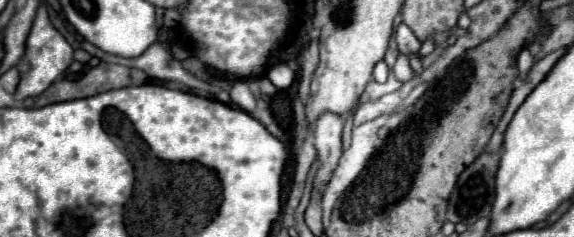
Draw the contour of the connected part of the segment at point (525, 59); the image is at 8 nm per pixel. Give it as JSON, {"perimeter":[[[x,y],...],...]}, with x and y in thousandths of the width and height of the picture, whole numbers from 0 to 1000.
{"perimeter":[[[909,211],[906,219],[906,236],[902,236],[902,295],[906,295],[906,329],[909,338],[916,338],[916,321],[920,321],[920,304],[927,295],[927,278],[930,278],[930,236],[920,219],[920,211]]]}

